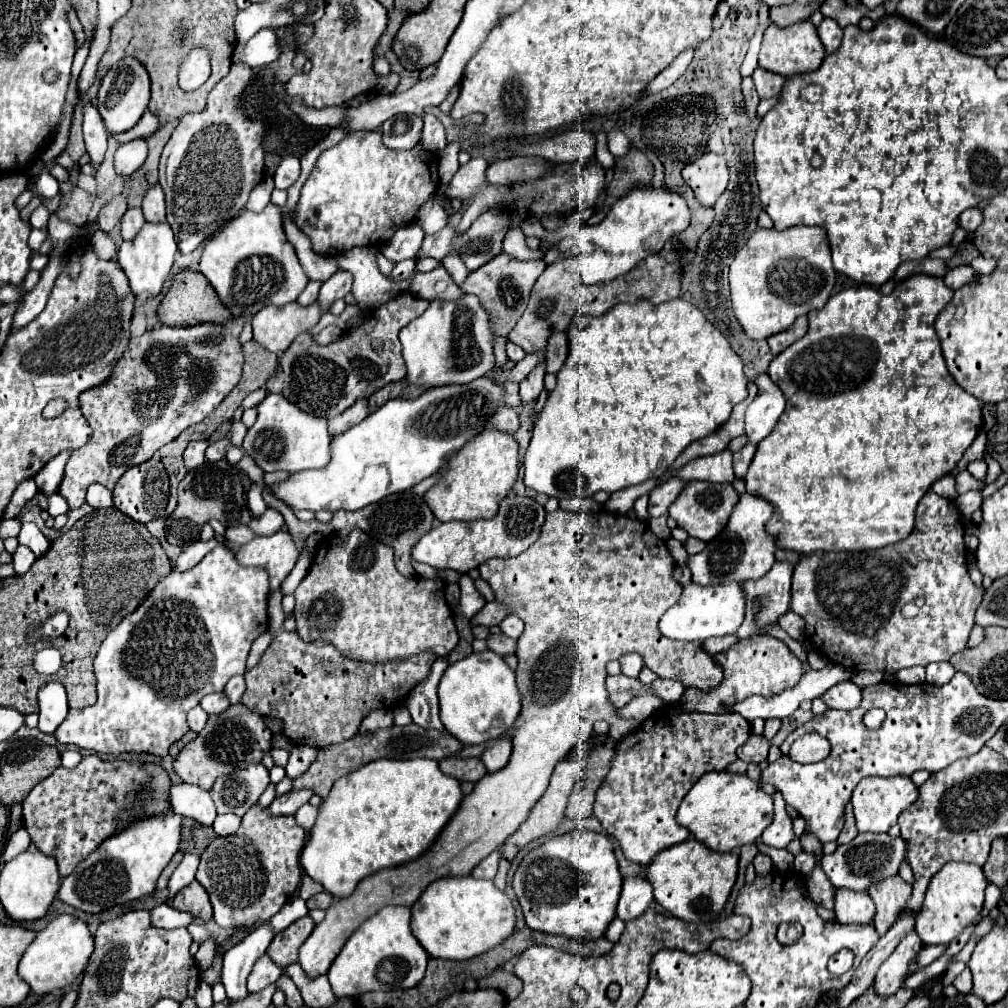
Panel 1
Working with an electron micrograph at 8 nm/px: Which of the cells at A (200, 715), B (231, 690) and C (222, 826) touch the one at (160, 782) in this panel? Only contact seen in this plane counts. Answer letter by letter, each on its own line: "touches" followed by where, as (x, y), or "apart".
A: apart
B: apart
C: apart

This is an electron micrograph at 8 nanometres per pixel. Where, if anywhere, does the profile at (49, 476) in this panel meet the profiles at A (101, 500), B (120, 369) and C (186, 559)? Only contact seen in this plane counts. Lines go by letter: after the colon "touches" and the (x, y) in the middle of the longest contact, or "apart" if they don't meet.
A: apart
B: touches (63, 471)
C: apart

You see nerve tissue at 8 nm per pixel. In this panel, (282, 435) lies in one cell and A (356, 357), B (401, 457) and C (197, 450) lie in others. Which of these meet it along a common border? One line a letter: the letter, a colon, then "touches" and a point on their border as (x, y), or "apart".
A: touches (297, 406)
B: touches (320, 468)
C: apart

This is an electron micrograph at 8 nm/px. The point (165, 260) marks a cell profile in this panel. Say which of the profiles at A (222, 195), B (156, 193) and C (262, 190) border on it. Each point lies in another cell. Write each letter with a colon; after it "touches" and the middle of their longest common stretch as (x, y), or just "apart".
A: touches (173, 235)
B: touches (156, 222)
C: apart

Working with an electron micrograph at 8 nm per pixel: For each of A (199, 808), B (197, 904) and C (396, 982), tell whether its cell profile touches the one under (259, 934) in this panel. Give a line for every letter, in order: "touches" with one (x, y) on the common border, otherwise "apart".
A: apart
B: apart
C: apart

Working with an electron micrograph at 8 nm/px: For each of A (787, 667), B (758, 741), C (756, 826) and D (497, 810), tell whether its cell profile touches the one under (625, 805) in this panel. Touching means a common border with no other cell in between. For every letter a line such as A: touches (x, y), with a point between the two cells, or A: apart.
A: touches (700, 711)
B: touches (741, 746)
C: touches (685, 796)
D: touches (631, 733)

